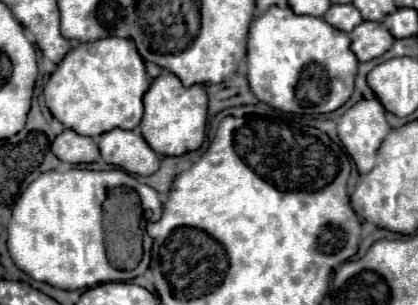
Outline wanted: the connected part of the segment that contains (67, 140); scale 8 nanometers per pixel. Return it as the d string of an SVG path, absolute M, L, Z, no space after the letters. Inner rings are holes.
M66 129L62 135L58 135L52 141L52 149L54 149L54 155L60 161L66 161L66 163L72 163L72 165L92 163L100 157L96 141L92 137L78 135L72 129Z

